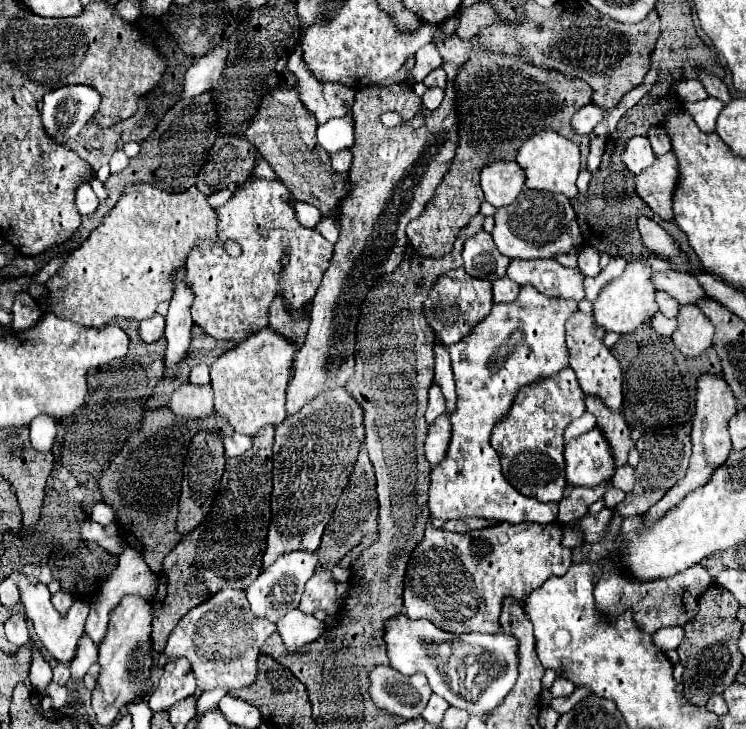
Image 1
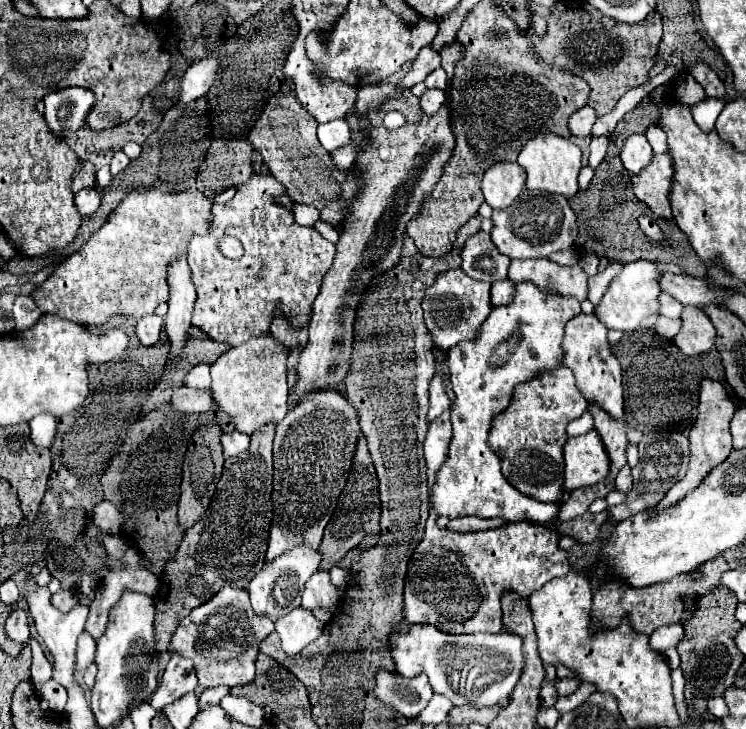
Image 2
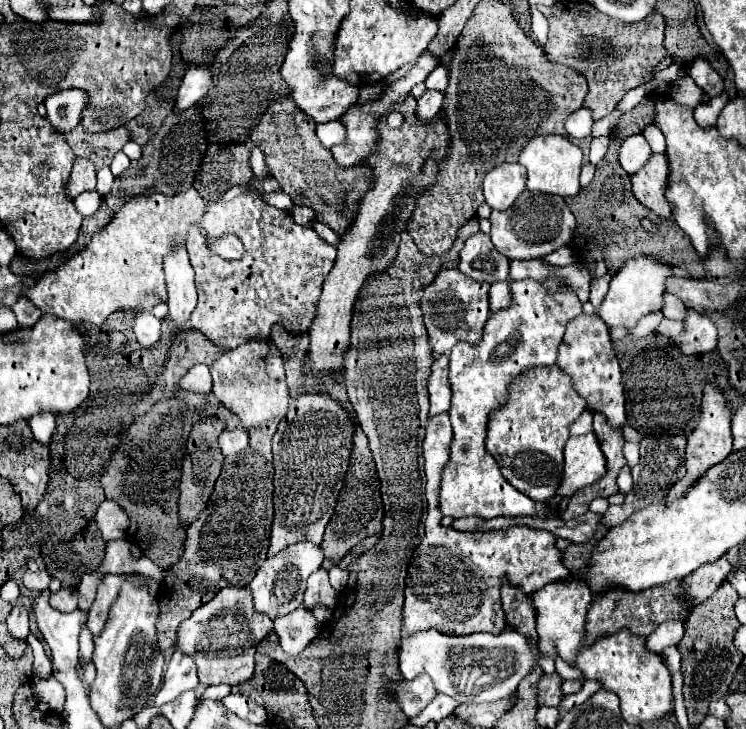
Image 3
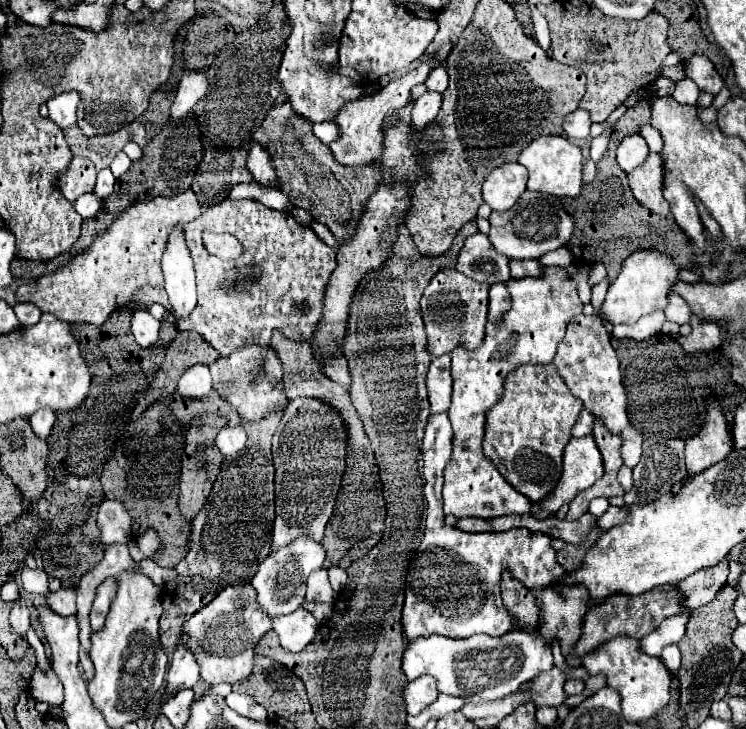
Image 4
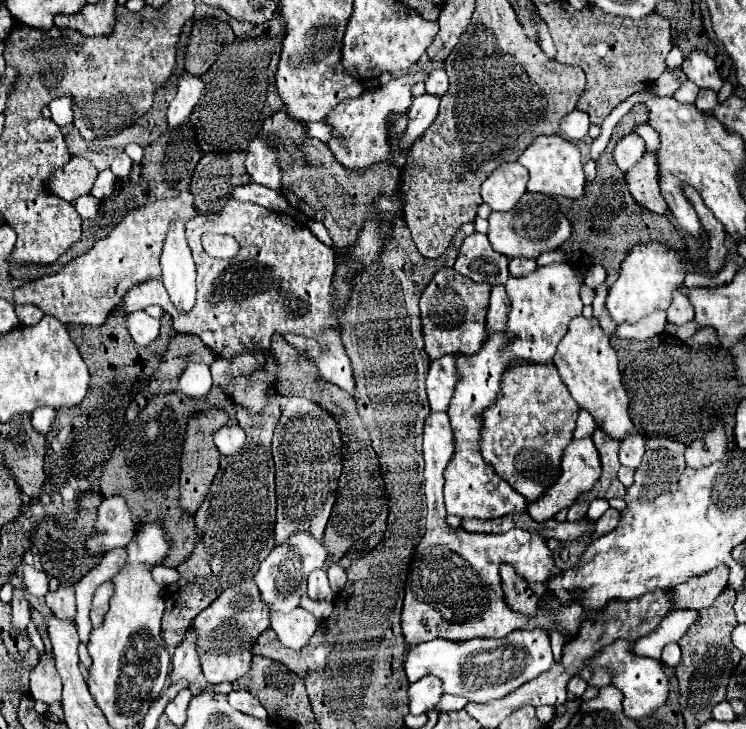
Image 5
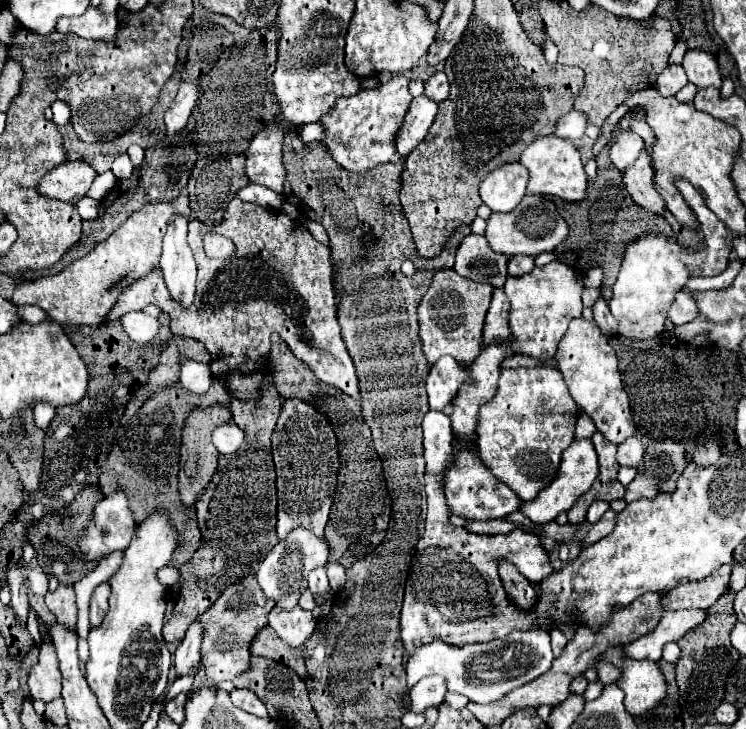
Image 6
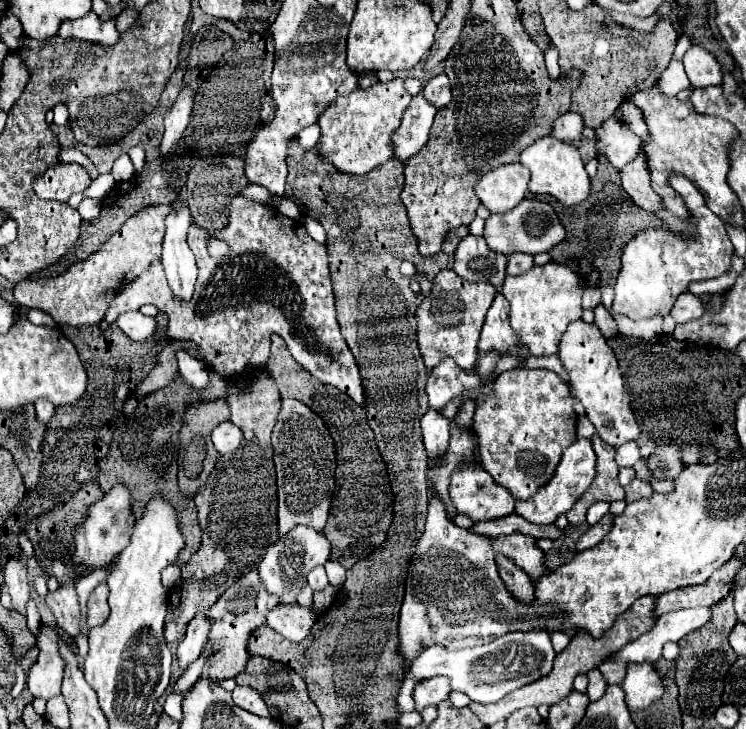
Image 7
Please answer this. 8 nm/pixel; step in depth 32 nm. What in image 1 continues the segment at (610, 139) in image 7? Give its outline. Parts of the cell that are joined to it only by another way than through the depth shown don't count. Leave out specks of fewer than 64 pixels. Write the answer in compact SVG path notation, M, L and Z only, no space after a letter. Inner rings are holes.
M632 136L622 152L622 162L634 174L640 174L644 168L648 168L654 162L654 158L654 150L646 136Z

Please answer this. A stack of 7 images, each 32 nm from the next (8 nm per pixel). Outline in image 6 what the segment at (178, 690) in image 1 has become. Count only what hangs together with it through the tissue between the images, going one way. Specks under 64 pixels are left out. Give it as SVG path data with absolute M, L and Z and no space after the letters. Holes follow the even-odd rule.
M194 620L188 626L186 636L184 636L184 640L180 642L180 646L176 648L176 654L174 654L174 666L176 666L178 676L188 674L200 662L202 636L204 636L204 624L200 624L200 620Z

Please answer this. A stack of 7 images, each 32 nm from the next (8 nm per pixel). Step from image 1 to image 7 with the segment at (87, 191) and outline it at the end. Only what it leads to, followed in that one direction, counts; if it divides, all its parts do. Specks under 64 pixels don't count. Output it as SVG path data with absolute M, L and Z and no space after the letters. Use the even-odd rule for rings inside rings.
M84 198L80 202L80 206L78 206L78 212L80 212L80 216L84 220L94 220L98 216L98 212L100 212L100 202L94 200L94 198Z

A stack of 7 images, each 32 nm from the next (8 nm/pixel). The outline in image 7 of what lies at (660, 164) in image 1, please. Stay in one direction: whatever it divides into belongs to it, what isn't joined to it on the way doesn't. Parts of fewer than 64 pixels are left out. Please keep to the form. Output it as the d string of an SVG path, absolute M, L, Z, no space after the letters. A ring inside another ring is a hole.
M640 154L636 160L620 170L620 180L632 202L648 212L656 212L662 206L660 196L650 186L650 172L646 168L646 156Z

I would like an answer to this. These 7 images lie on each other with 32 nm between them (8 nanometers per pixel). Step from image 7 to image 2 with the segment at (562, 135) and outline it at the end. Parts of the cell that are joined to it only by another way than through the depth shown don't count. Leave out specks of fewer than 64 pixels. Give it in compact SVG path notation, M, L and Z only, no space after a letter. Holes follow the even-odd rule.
M584 106L580 110L576 110L570 118L568 118L568 128L574 136L590 136L590 130L596 122L596 112L590 106Z

